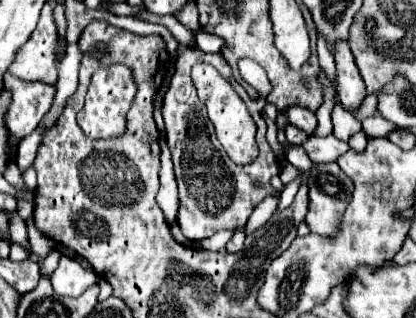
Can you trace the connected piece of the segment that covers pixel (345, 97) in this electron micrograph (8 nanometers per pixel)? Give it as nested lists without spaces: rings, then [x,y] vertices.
[[[340,43],[334,51],[334,59],[336,59],[336,79],[338,79],[338,91],[340,91],[340,101],[344,105],[346,111],[350,111],[352,115],[358,111],[358,107],[364,101],[366,87],[364,87],[364,79],[354,63],[354,55],[348,47],[348,43]]]

